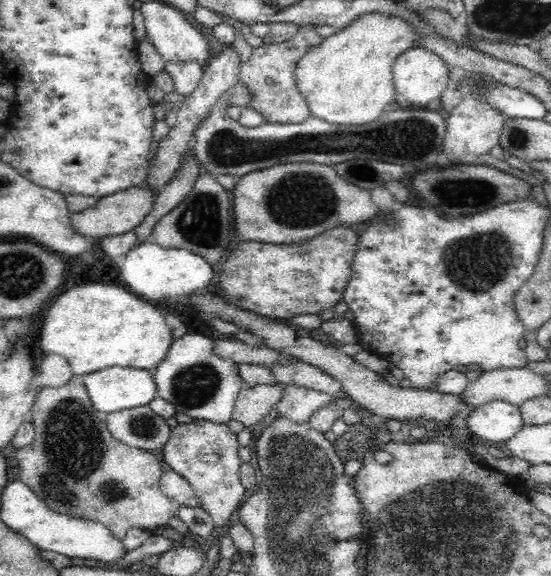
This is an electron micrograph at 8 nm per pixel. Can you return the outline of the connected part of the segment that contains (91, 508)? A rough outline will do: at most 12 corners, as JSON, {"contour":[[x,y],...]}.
{"contour":[[83,376],[42,387],[16,450],[19,479],[53,512],[168,526],[150,451],[109,432]]}

